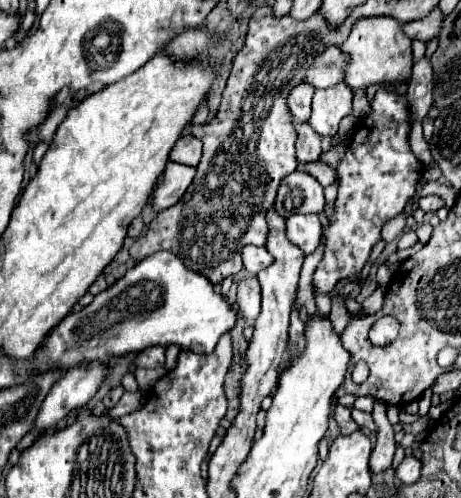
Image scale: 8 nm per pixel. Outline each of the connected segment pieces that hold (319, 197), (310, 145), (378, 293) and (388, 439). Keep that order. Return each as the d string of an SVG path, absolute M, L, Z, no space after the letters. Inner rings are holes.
M294 170L280 182L274 206L282 218L290 218L290 214L318 214L324 210L324 188L314 176Z
M308 122L296 124L296 132L298 132L298 140L296 140L296 154L298 154L298 162L314 162L320 156L320 134L316 134L316 130L312 130L312 126Z
M378 286L378 288L364 300L362 310L364 310L366 314L374 314L374 312L378 312L378 310L382 308L384 300L386 300L386 286Z
M374 404L372 418L376 422L376 446L370 456L370 470L378 474L392 464L396 442L394 442L392 424L386 418L386 404Z

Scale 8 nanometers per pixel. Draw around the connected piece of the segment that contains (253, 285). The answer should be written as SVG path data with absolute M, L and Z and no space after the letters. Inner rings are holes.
M254 276L240 280L238 284L238 306L246 318L248 324L254 324L254 320L260 314L260 284Z

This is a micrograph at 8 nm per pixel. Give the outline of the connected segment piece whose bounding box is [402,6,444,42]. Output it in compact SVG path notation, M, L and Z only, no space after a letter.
M436 6L426 18L422 20L416 20L416 22L406 22L402 24L402 30L408 38L416 38L416 40L422 40L422 42L428 42L430 38L434 38L440 30L440 24L442 24L442 12L440 8Z

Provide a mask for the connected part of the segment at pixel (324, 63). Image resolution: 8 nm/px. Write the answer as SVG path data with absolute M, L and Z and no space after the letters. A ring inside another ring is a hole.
M338 46L326 48L324 54L320 54L306 72L306 82L314 88L330 88L344 80L344 72L348 66L348 54L342 54Z

